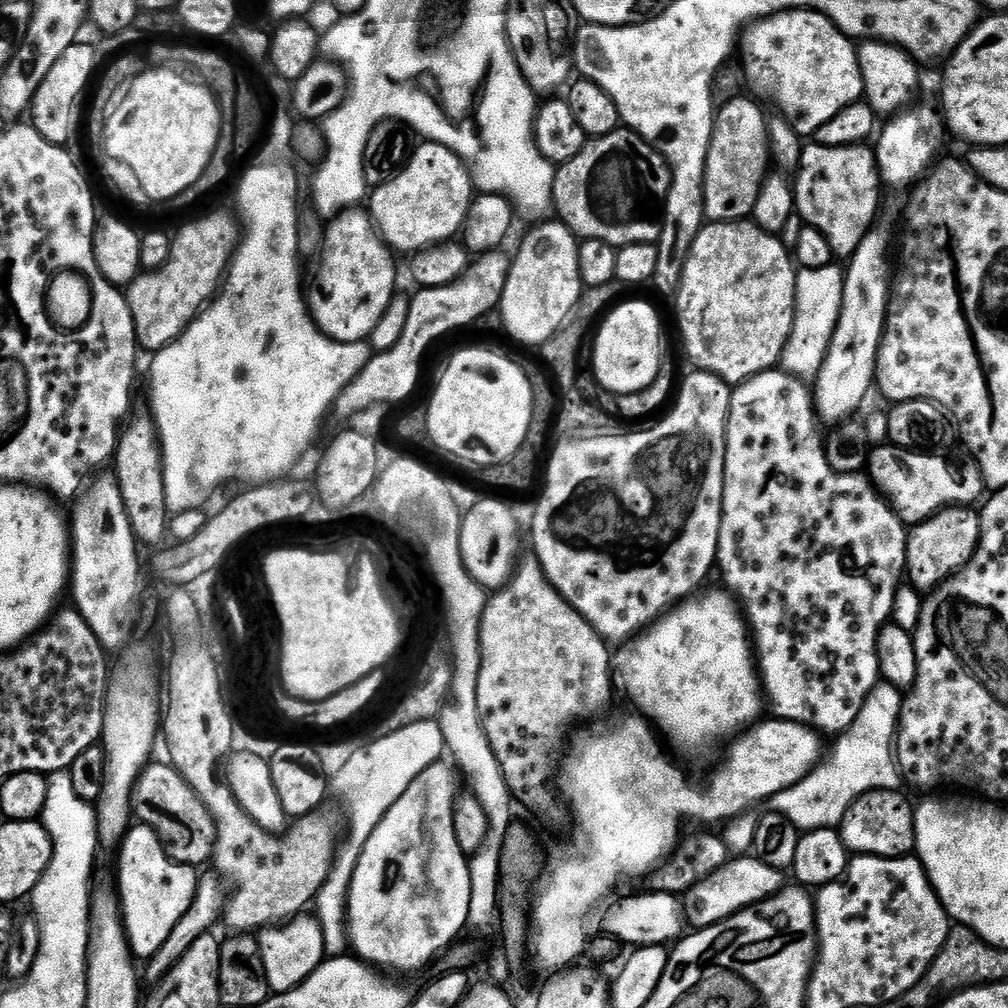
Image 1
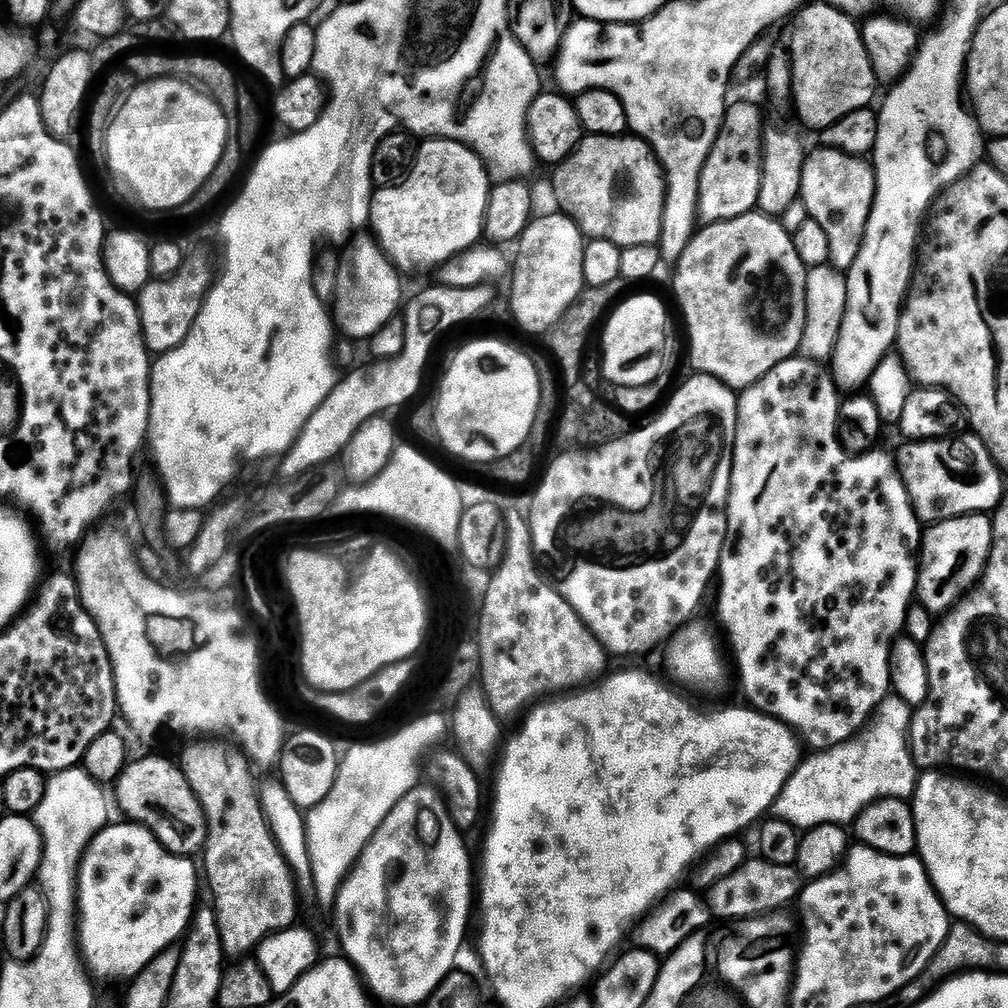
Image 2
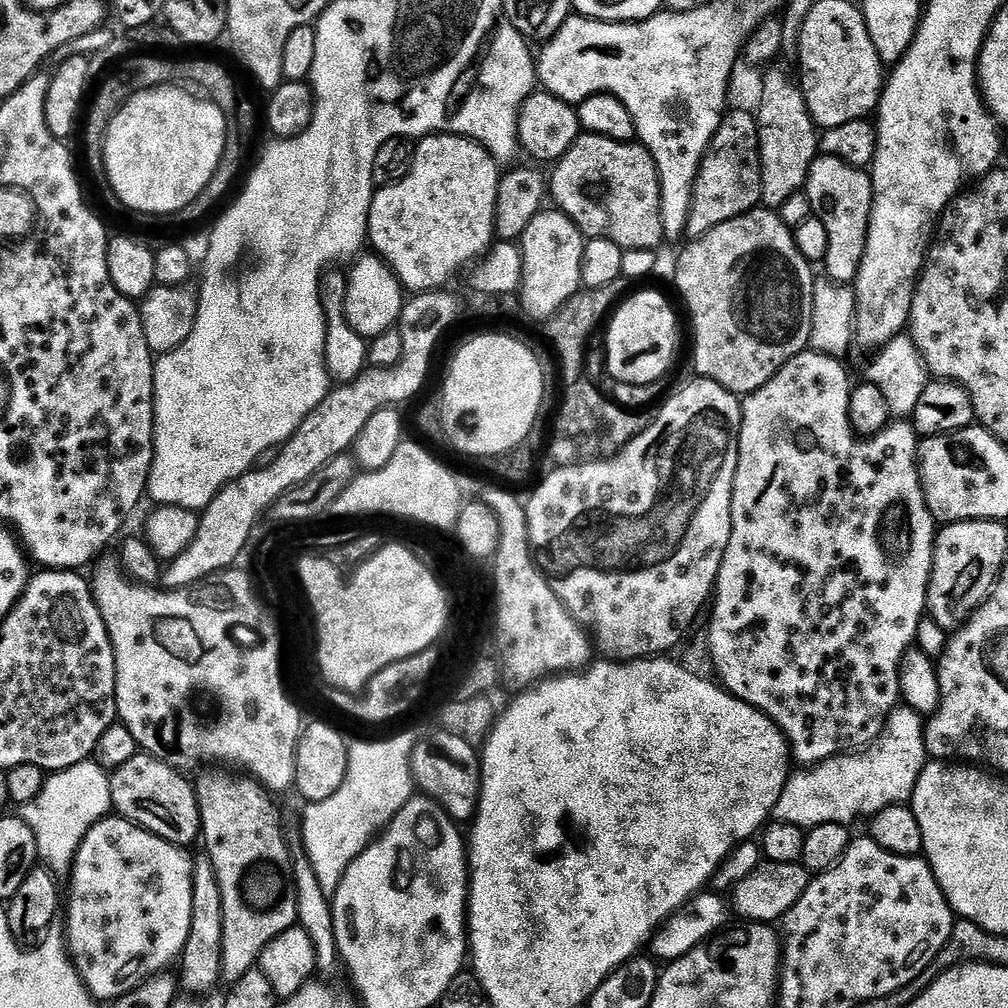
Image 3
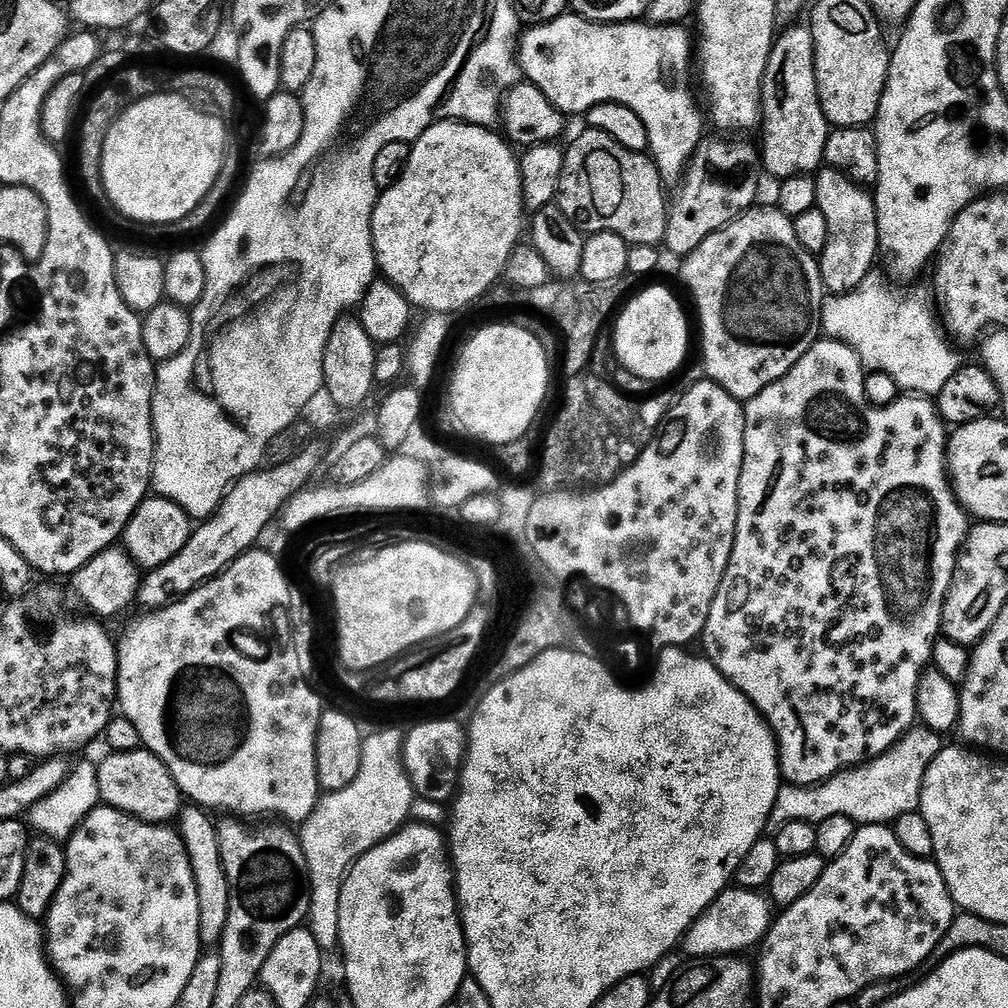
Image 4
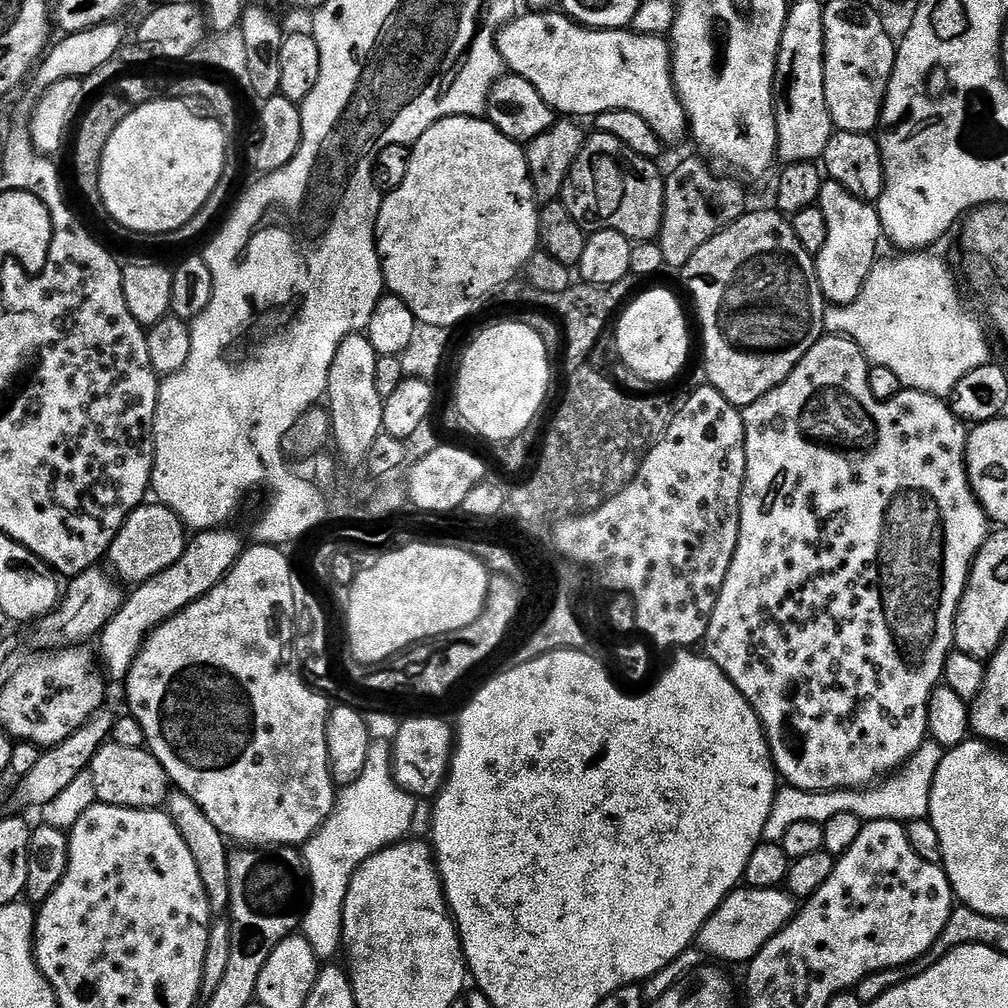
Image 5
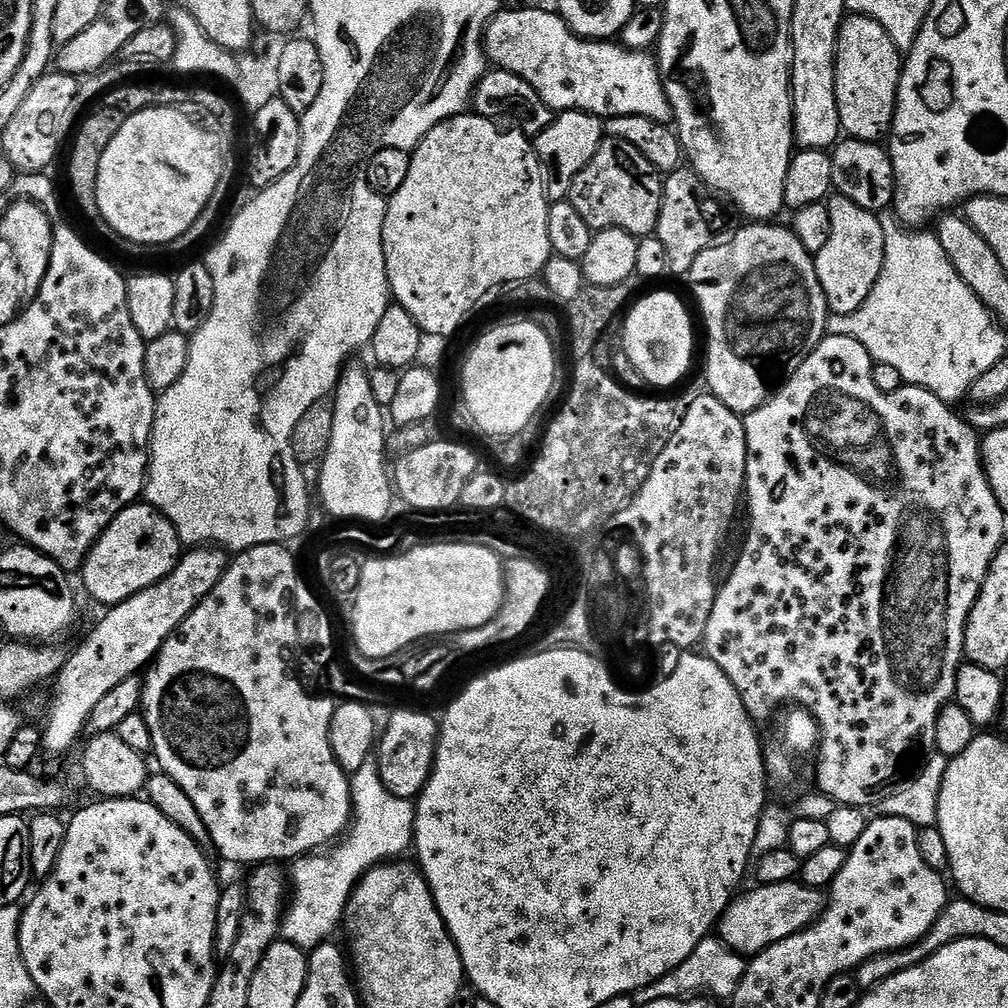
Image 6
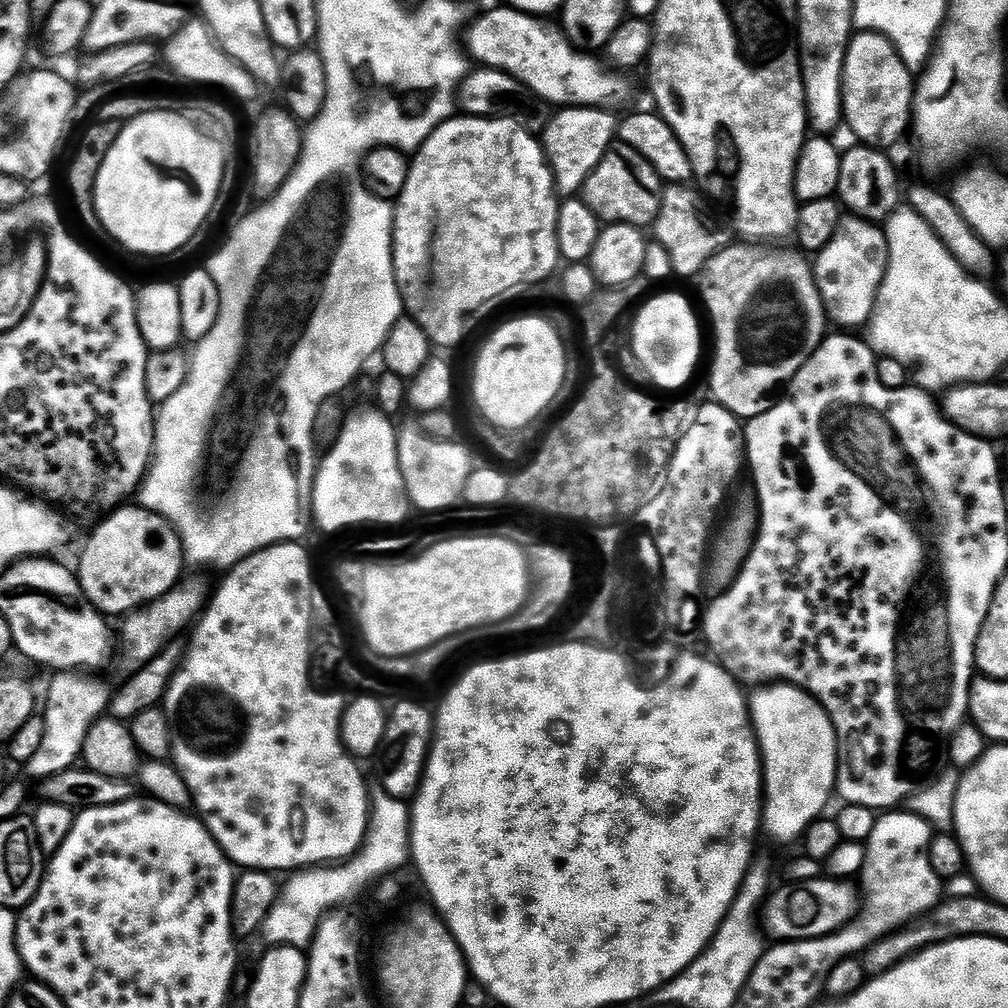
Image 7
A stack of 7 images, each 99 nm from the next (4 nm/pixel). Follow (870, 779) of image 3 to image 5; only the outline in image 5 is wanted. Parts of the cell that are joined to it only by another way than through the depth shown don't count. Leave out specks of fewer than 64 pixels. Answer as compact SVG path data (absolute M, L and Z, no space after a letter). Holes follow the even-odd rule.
M929 738L924 741L924 745L909 757L906 764L901 764L895 772L887 778L881 779L875 786L865 787L863 790L841 790L838 792L807 792L801 788L784 786L779 789L772 803L770 818L766 818L766 830L764 840L768 842L778 842L782 834L786 834L789 826L794 826L797 822L818 822L825 824L836 814L854 814L863 822L869 820L898 820L907 822L910 820L922 820L927 817L930 810L930 790L934 786L934 774L938 774L938 766L942 762L946 749L935 740Z

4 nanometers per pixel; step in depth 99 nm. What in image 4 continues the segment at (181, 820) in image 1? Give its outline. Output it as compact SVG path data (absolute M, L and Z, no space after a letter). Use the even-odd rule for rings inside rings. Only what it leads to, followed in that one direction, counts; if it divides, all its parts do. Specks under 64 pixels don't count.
M147 750L139 752L115 752L105 755L104 761L99 761L98 784L100 786L101 801L109 808L117 808L119 812L125 812L128 816L134 816L138 820L145 820L148 824L167 825L175 821L182 812L182 793L174 782L170 770L162 763L154 753Z

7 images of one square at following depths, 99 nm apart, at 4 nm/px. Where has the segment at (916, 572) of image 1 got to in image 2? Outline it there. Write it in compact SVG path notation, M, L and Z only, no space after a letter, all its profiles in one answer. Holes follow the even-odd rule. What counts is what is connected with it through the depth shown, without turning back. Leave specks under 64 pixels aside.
M973 514L970 516L955 516L949 520L941 520L929 527L923 533L918 549L918 571L916 573L915 599L919 607L925 608L929 614L947 613L954 608L969 591L979 585L984 568L988 565L992 549L992 521L987 515Z

